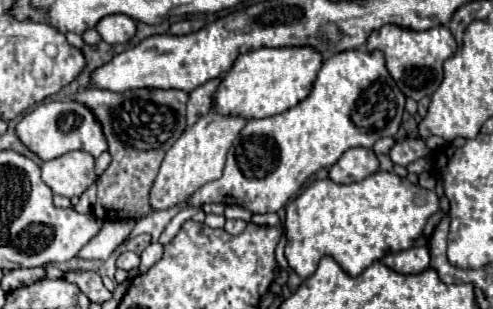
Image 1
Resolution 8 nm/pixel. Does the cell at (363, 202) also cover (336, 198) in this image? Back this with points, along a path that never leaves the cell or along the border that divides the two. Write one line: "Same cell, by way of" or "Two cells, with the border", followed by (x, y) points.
Same cell, by way of (349, 212)

